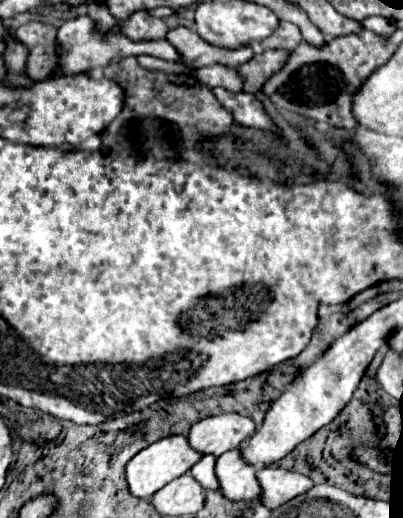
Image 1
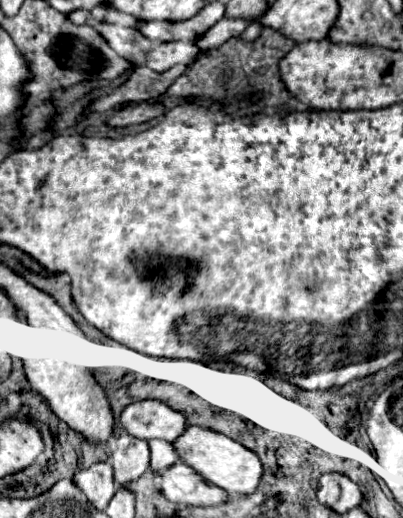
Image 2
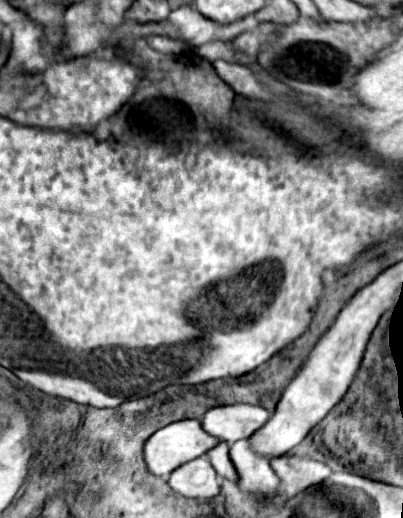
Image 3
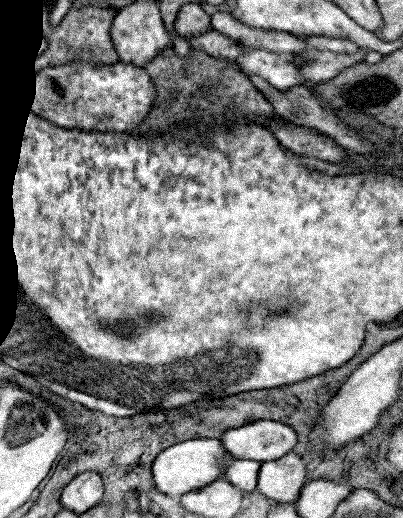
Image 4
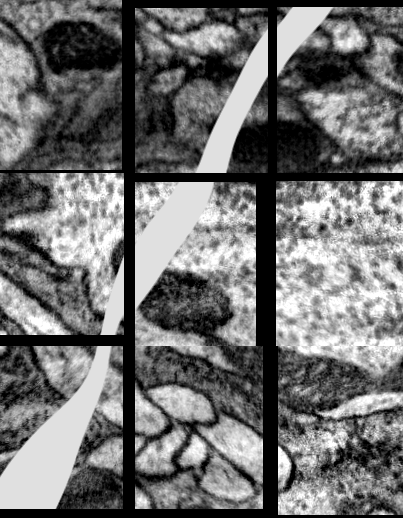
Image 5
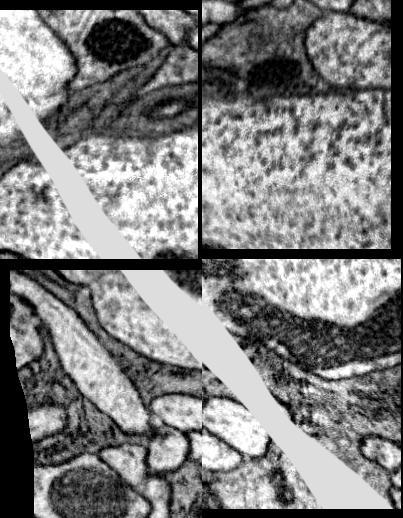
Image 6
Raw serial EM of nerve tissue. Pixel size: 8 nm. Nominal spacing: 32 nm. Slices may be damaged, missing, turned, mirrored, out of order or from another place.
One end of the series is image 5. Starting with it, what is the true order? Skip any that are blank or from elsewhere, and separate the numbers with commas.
5, 3, 1, 6, 2, 4

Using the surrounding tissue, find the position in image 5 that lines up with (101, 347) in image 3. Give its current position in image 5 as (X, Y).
(345, 364)

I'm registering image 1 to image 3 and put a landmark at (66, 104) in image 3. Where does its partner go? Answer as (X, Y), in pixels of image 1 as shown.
(56, 122)

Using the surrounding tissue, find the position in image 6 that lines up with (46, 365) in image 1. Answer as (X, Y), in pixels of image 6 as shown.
(365, 331)

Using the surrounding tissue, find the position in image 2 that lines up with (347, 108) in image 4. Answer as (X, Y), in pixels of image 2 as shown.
(98, 76)

